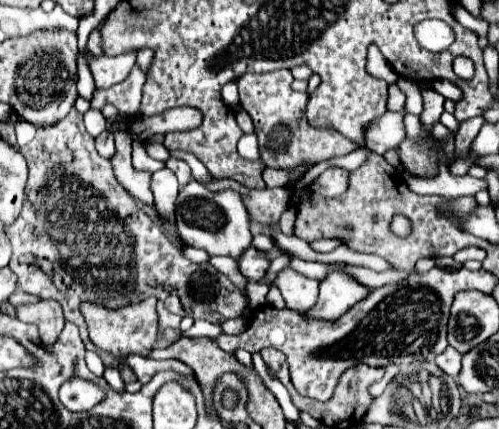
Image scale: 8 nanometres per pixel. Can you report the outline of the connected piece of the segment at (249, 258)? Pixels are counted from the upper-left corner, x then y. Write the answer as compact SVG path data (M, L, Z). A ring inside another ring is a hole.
M249 248L239 260L239 270L247 280L261 280L271 262L273 262L271 254L265 254L257 248Z

